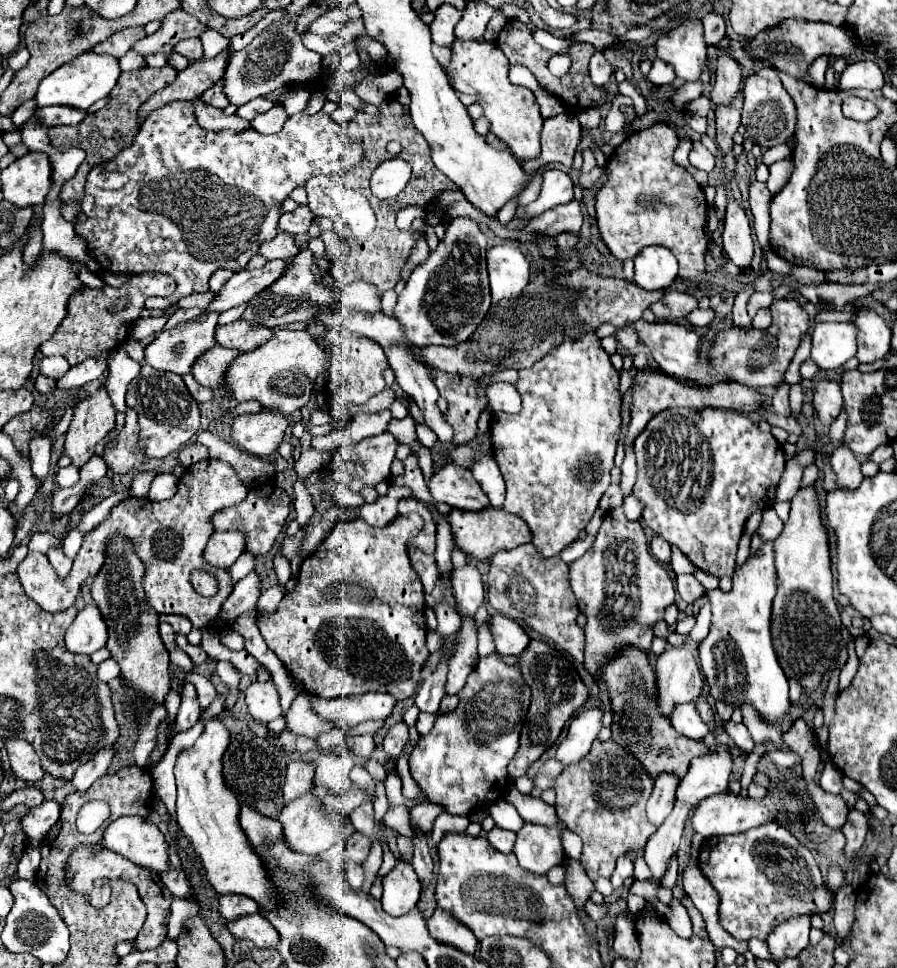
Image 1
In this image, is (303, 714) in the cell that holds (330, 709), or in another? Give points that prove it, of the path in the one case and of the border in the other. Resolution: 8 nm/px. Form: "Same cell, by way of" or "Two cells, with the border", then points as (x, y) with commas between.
Two cells, with the border (310, 695), (313, 709), (316, 709), (317, 715), (320, 715), (321, 719), (329, 720), (329, 723), (336, 723), (337, 727)

